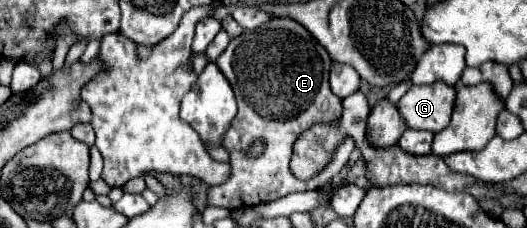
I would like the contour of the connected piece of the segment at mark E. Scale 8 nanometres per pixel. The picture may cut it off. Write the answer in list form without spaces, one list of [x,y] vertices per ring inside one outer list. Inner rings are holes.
[[[273,17],[259,29],[243,31],[239,37],[231,39],[229,47],[215,63],[235,91],[239,113],[231,129],[223,135],[223,147],[231,155],[231,177],[225,185],[209,187],[209,205],[233,211],[243,205],[273,201],[295,191],[321,189],[347,165],[355,149],[353,137],[347,137],[347,141],[339,145],[335,159],[315,181],[299,181],[289,171],[295,139],[313,123],[339,119],[343,109],[341,99],[329,91],[331,57],[301,23],[291,17]],[[255,139],[263,139],[267,149],[261,157],[247,159],[245,149]]]

